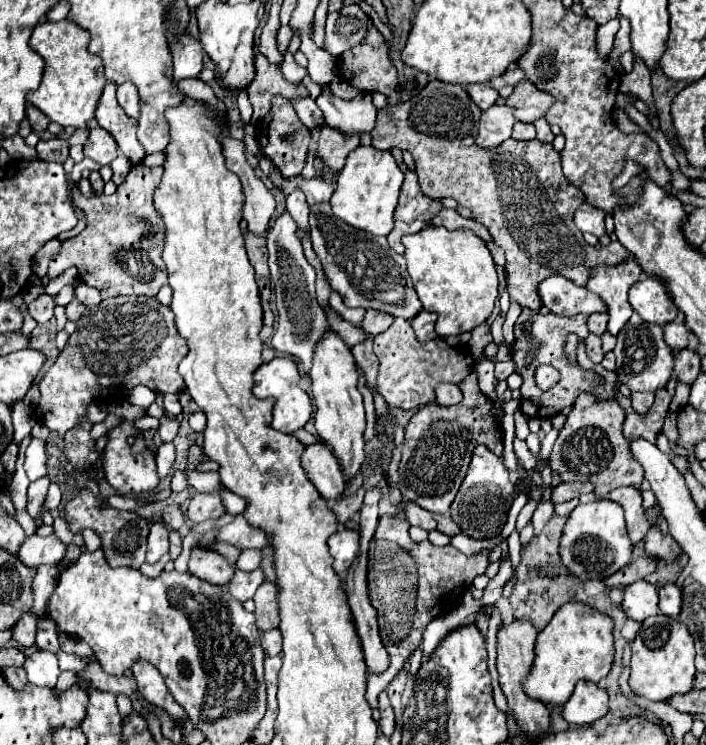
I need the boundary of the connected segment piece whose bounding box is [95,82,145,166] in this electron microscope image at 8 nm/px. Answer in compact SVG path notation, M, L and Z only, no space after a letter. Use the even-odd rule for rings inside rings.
M107 82L101 102L97 106L95 118L97 118L97 124L115 138L115 142L119 144L119 150L135 166L135 164L141 164L141 160L145 158L145 152L137 142L137 122L125 114L115 94L117 94L117 84Z

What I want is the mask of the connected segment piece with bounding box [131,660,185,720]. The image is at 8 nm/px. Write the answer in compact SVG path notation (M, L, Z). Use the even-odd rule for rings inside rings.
M137 660L133 666L133 678L137 680L137 686L139 686L139 692L143 694L143 698L159 708L163 708L165 712L169 712L169 716L173 720L177 718L183 718L185 716L185 710L181 710L181 706L177 706L177 702L173 702L173 696L169 694L161 674L157 674L157 668L151 666L149 662L143 662L143 660Z

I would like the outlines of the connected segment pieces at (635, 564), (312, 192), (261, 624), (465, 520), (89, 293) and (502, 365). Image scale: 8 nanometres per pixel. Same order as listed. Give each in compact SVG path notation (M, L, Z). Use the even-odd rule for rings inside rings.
M637 556L637 558L633 558L633 562L629 564L629 566L625 566L625 570L619 570L617 574L613 574L613 576L609 576L605 582L609 584L609 586L629 586L629 584L633 584L635 580L641 580L641 578L645 578L647 574L651 574L653 570L655 570L655 564L657 562L653 562L651 558L643 558L643 556Z
M295 176L291 178L289 182L285 182L285 196L295 190L295 188L301 188L307 196L307 204L313 206L313 204L325 204L329 202L331 194L333 194L333 184L325 184L321 178L311 178L311 180L303 180L301 176Z
M263 582L253 596L255 600L255 620L261 632L277 628L277 586L271 582Z
M477 446L473 450L473 460L469 464L469 472L457 492L457 498L453 500L449 508L449 516L455 524L459 524L461 532L475 540L493 540L501 534L507 512L513 504L513 482L509 478L509 470L505 468L503 460L495 456L489 448Z
M83 282L75 288L75 296L77 296L79 302L85 304L87 308L93 308L95 304L101 302L101 294L99 294L99 290L97 290L97 288L91 288L91 286L83 284Z
M497 362L495 364L495 377L497 380L505 380L510 374L515 372L515 364L514 362Z

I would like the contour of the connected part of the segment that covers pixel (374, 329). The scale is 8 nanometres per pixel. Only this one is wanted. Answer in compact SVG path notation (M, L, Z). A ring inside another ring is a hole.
M367 310L365 320L363 320L363 330L369 332L369 334L381 334L381 332L385 332L385 330L391 326L393 320L395 320L395 318L389 316L389 314L385 314L385 312Z

